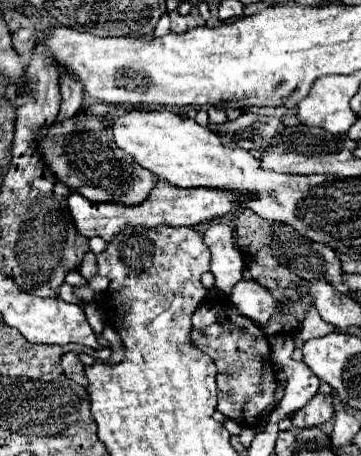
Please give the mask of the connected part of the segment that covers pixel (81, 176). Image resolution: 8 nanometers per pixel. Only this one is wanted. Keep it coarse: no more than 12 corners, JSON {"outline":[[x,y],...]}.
{"outline":[[105,116],[55,124],[49,170],[91,202],[137,206],[159,178]]}

